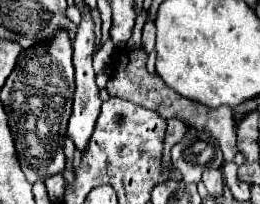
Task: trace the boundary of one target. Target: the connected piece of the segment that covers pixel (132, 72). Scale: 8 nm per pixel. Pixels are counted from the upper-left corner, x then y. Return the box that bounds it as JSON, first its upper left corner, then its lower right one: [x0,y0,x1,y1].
[107,49,239,161]

